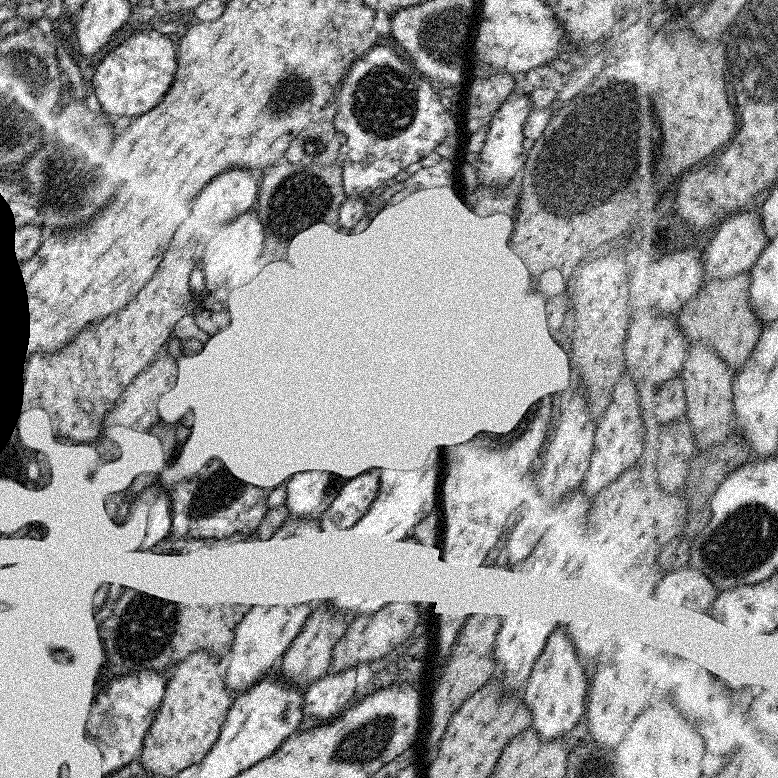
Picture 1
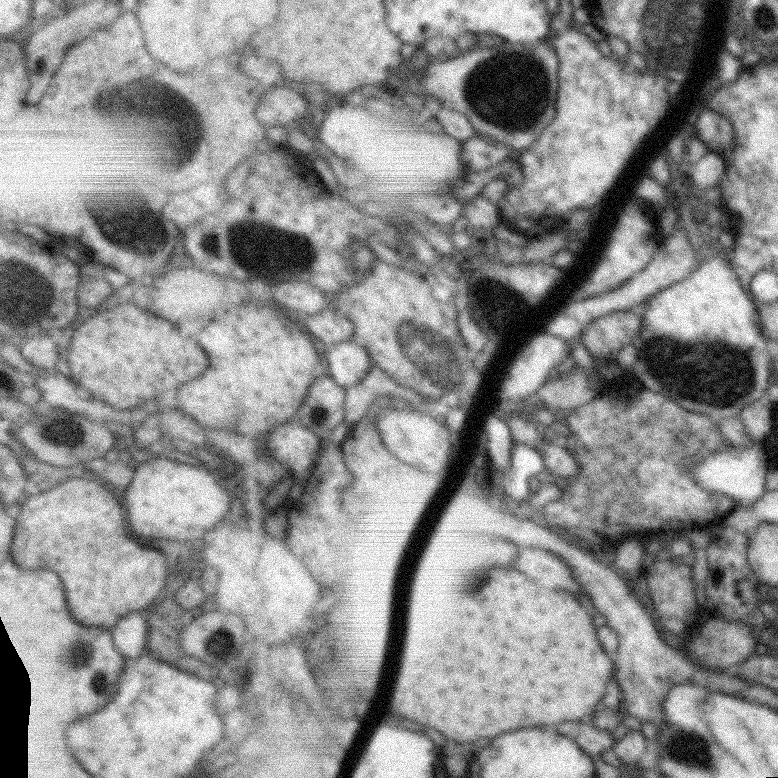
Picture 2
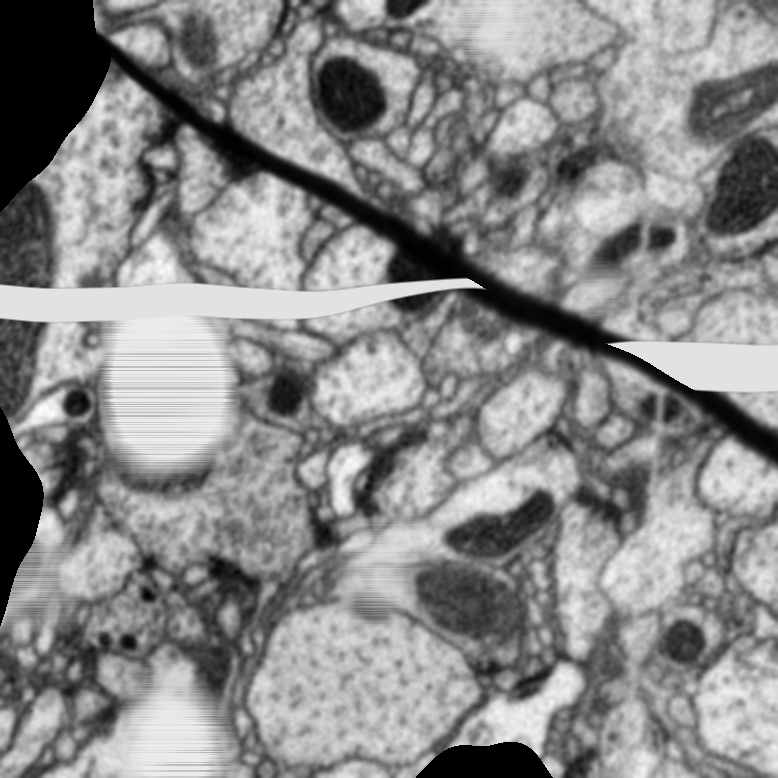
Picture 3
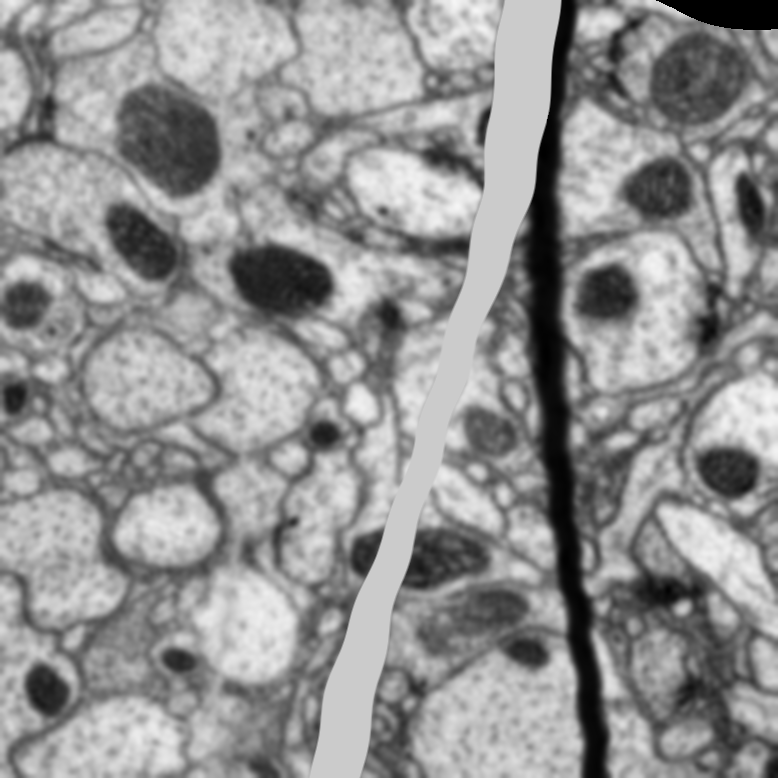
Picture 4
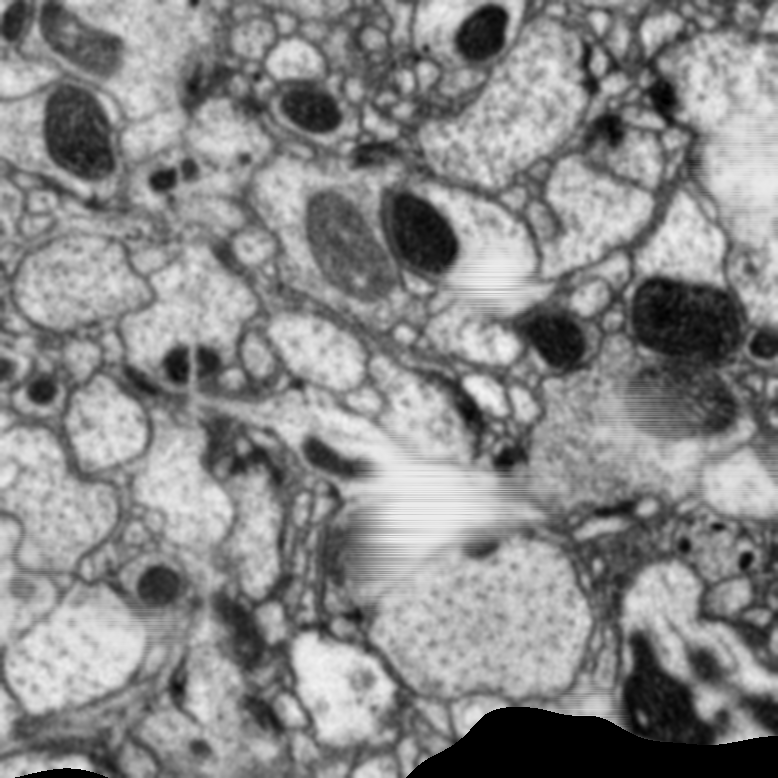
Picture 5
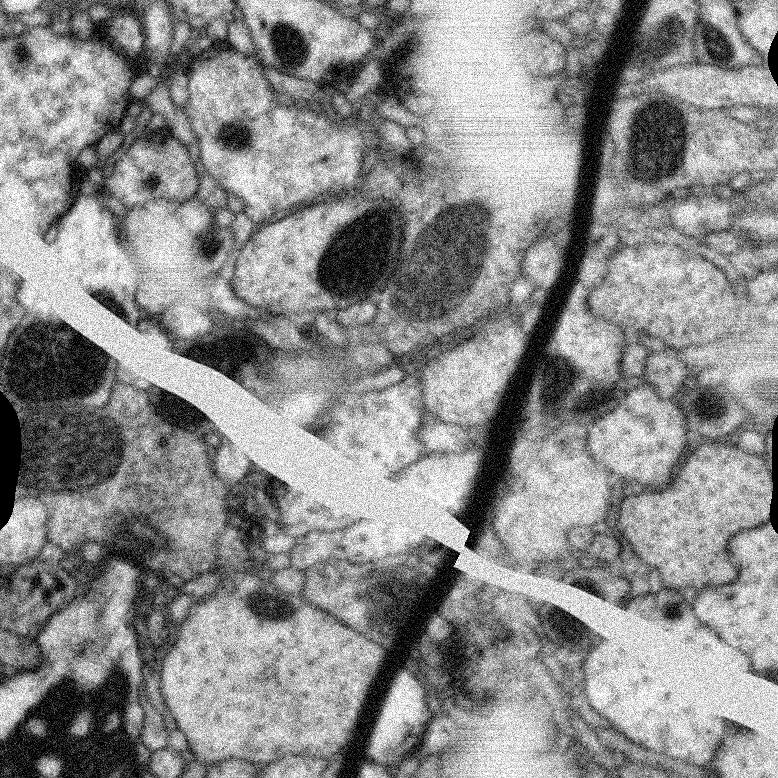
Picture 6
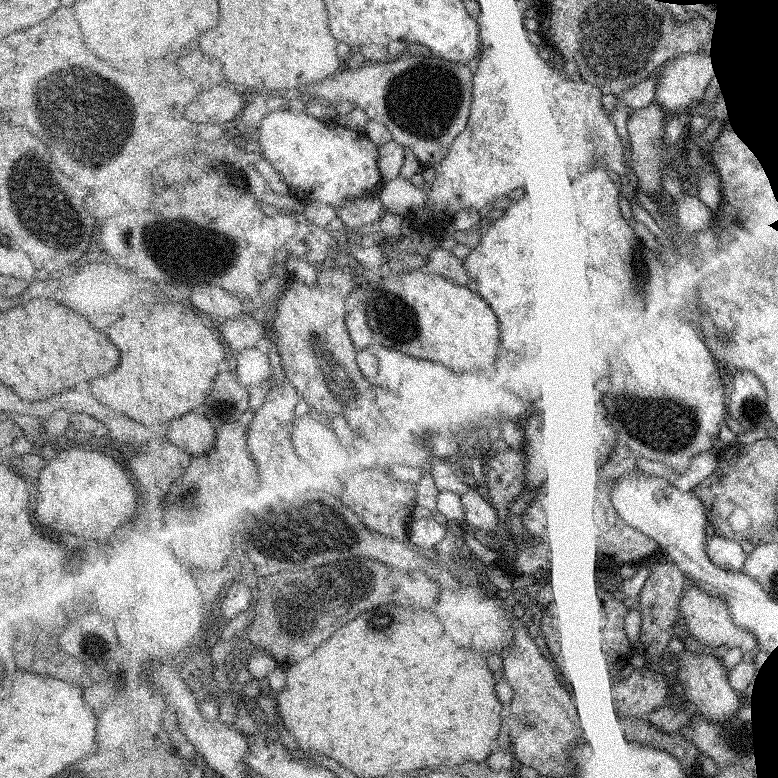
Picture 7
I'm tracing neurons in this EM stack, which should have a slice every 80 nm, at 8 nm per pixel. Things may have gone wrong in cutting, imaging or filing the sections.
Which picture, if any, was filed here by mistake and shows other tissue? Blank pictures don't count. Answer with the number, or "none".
1

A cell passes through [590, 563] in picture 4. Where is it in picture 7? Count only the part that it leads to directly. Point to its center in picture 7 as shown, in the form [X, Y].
[478, 513]

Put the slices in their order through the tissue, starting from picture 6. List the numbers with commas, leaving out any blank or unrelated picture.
6, 5, 3, 2, 7, 4

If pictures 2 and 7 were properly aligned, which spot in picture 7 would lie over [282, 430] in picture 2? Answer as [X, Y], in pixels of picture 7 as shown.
[183, 423]

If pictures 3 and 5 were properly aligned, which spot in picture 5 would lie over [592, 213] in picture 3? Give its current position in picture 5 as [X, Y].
[228, 147]

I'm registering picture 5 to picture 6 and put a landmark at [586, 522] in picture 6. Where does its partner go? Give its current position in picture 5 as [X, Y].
[150, 505]

